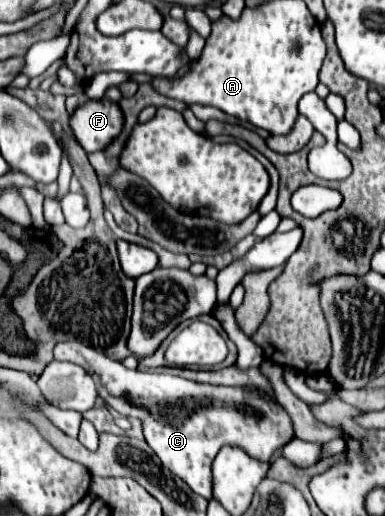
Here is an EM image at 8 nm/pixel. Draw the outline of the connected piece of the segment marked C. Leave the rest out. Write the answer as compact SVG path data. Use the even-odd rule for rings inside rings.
M61 342L55 348L55 360L67 360L83 366L95 380L99 396L123 416L135 416L143 424L147 444L155 450L163 466L191 486L203 498L211 498L213 474L211 464L223 446L237 446L251 458L269 462L277 448L295 438L289 412L255 386L213 386L185 380L171 374L127 370L121 362L111 360L103 352L85 346L81 342ZM183 402L207 402L205 408L189 412L189 418L181 418ZM247 406L247 412L241 408ZM275 406L275 408L273 408Z

